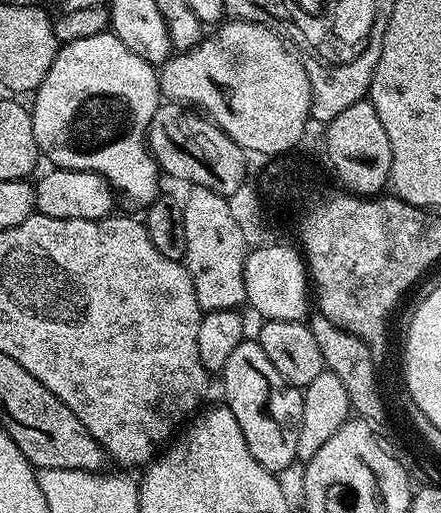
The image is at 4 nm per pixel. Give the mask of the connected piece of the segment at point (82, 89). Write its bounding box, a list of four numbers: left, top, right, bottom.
[32,30,160,210]

